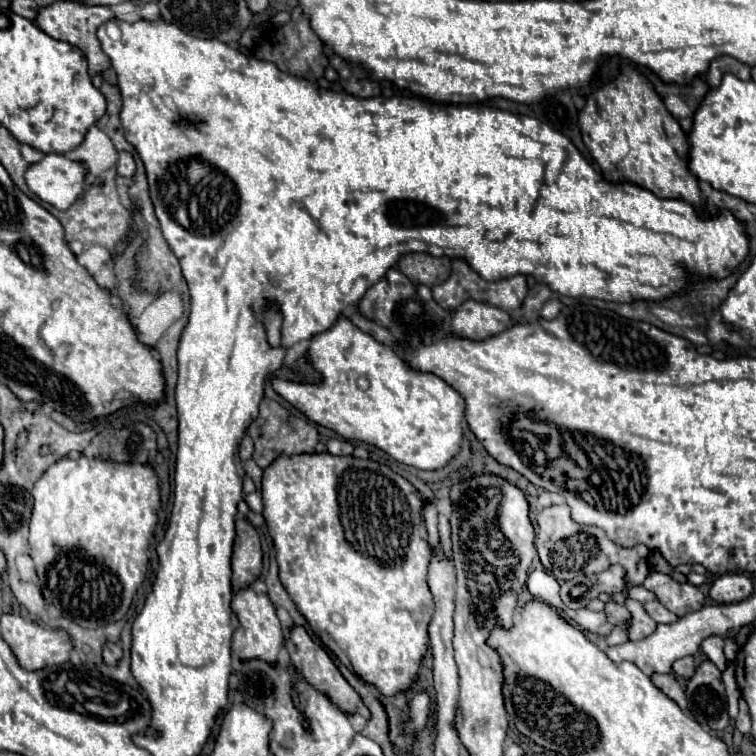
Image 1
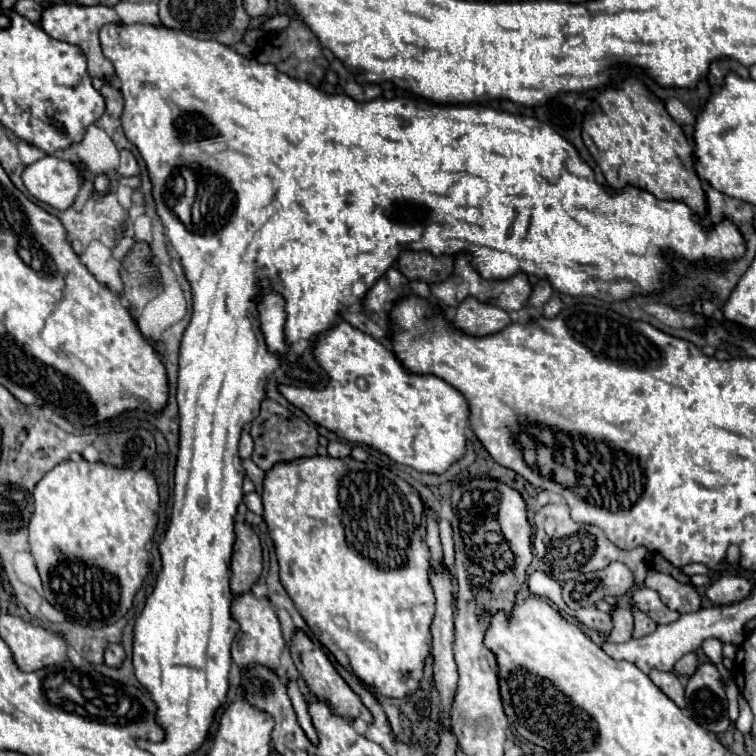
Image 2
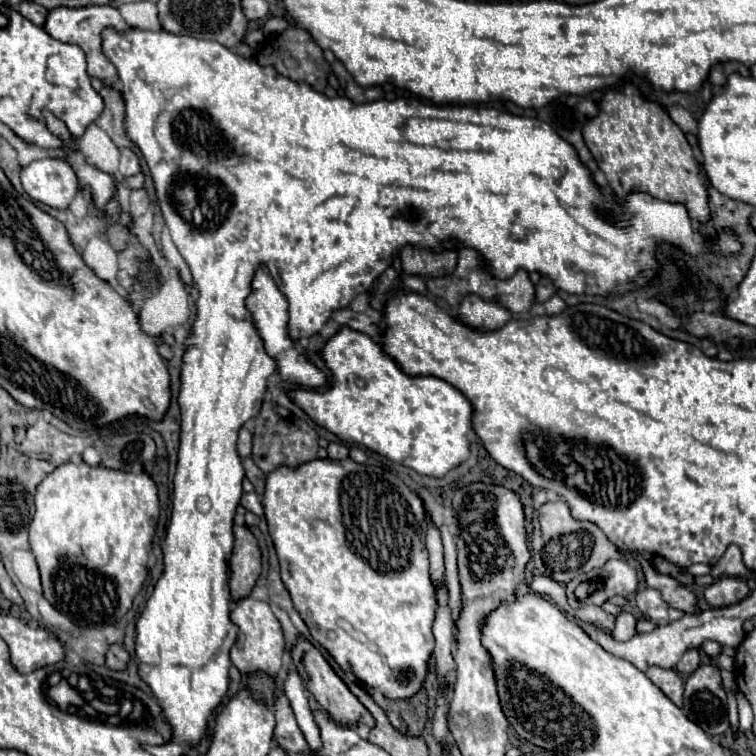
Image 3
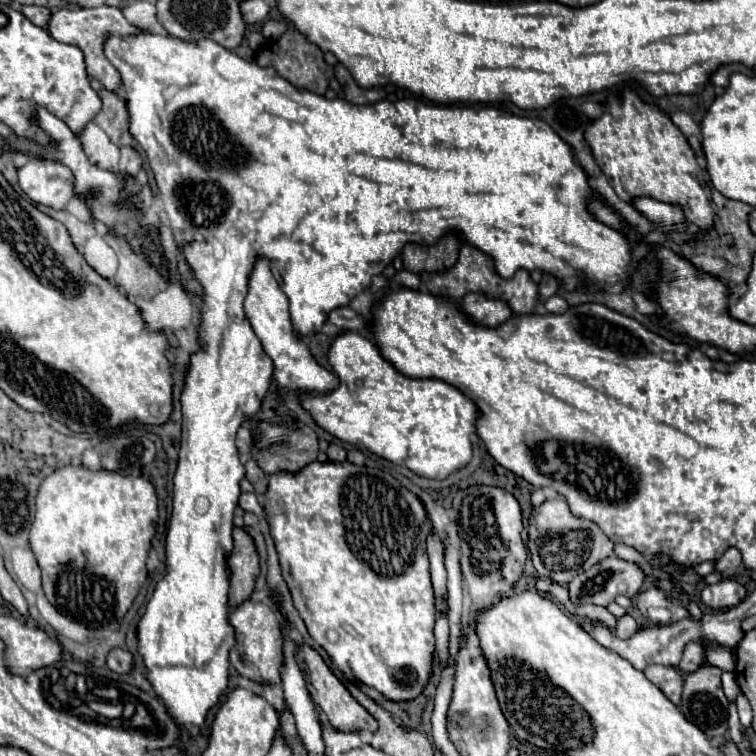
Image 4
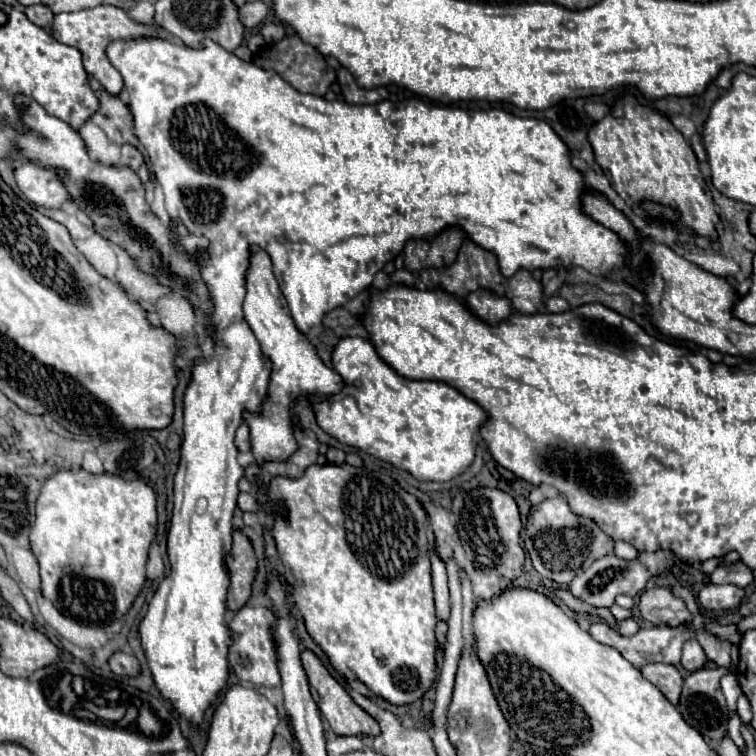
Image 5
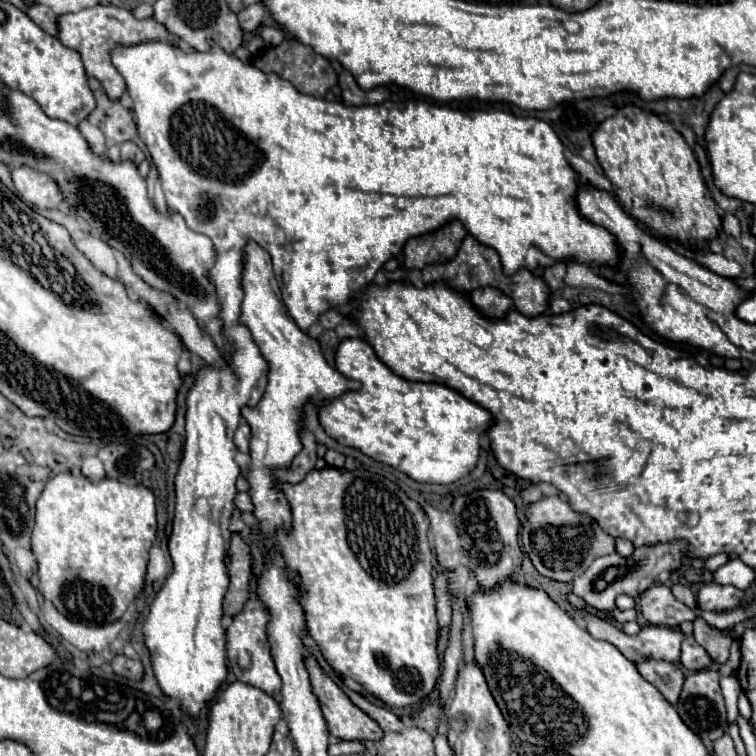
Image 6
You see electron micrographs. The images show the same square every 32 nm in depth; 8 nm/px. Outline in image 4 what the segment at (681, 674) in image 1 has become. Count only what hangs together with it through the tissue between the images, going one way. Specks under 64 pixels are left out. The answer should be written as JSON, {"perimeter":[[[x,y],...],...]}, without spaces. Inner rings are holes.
{"perimeter":[[[690,642],[690,644],[686,646],[686,650],[684,650],[684,656],[682,656],[680,664],[678,664],[678,670],[690,674],[690,672],[694,672],[700,664],[702,664],[702,646]]]}

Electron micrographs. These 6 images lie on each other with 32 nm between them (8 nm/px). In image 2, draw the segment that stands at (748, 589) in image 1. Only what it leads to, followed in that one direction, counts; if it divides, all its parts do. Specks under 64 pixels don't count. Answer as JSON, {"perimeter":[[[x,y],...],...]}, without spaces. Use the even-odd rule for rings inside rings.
{"perimeter":[[[724,574],[720,576],[706,592],[712,604],[734,604],[744,600],[752,592],[752,584],[740,574]]]}

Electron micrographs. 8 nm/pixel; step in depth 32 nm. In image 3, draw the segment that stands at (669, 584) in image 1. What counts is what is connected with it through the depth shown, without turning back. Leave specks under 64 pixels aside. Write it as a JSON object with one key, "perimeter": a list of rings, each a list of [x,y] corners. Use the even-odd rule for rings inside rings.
{"perimeter":[[[636,556],[636,560],[640,562],[643,568],[646,586],[658,590],[658,592],[662,594],[662,598],[664,598],[672,608],[678,608],[678,610],[682,610],[682,612],[696,612],[696,608],[698,608],[698,598],[696,598],[696,594],[694,594],[690,588],[678,584],[672,576],[666,576],[666,574],[656,572],[644,556]]]}

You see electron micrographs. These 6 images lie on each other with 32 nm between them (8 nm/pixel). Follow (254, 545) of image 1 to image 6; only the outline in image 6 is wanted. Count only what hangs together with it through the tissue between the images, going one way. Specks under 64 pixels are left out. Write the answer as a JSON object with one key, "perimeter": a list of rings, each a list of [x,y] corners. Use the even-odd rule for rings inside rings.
{"perimeter":[[[238,532],[232,534],[232,544],[224,562],[230,576],[230,588],[224,598],[224,612],[234,616],[244,608],[252,580],[252,552]]]}

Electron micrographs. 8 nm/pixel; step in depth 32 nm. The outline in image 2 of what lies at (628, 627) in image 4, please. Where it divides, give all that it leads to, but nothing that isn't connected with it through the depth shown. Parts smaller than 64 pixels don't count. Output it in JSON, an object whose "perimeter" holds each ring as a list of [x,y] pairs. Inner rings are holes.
{"perimeter":[[[614,606],[612,608],[612,632],[608,634],[608,642],[612,644],[620,644],[620,642],[628,642],[632,636],[632,612],[622,608],[622,606]]]}

